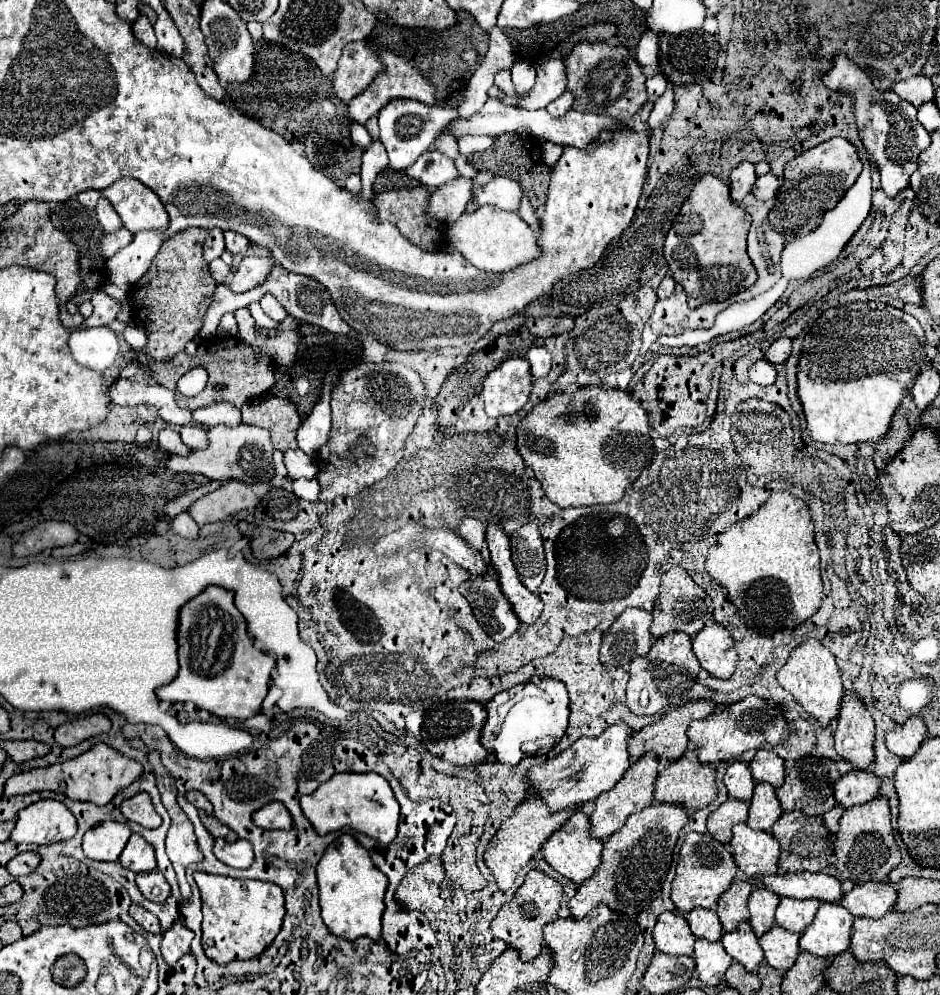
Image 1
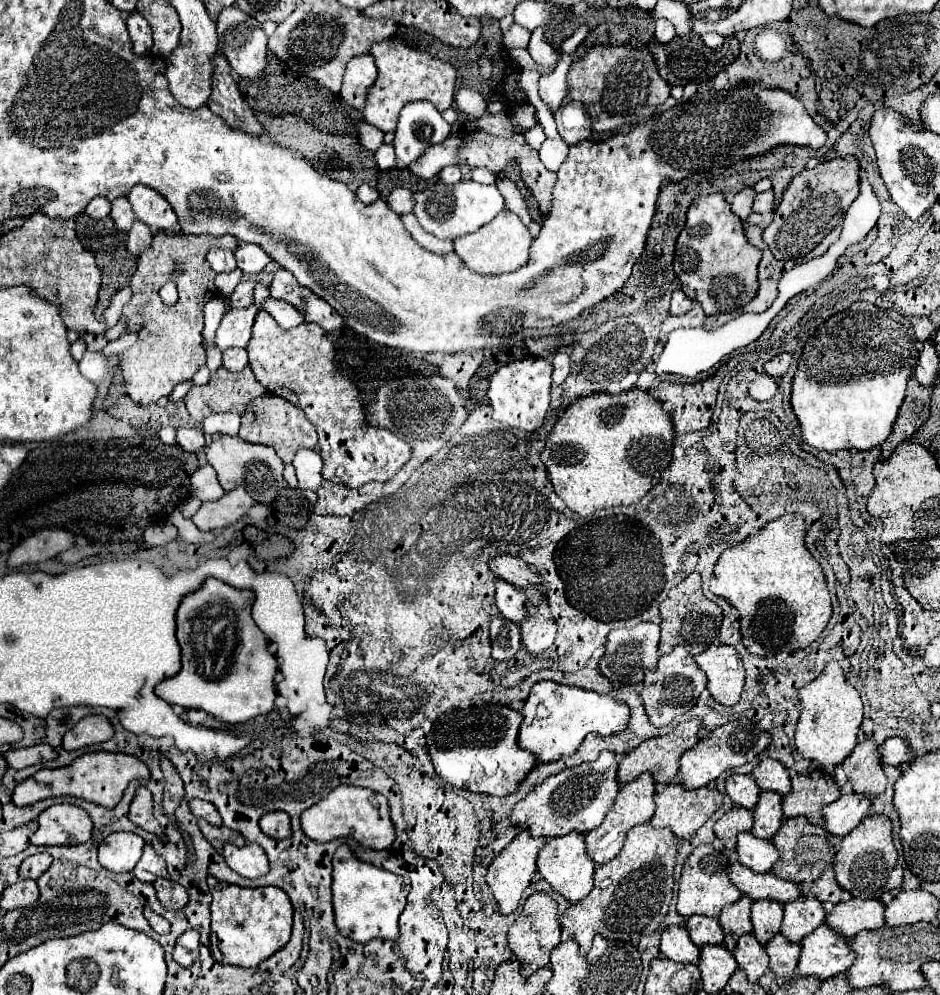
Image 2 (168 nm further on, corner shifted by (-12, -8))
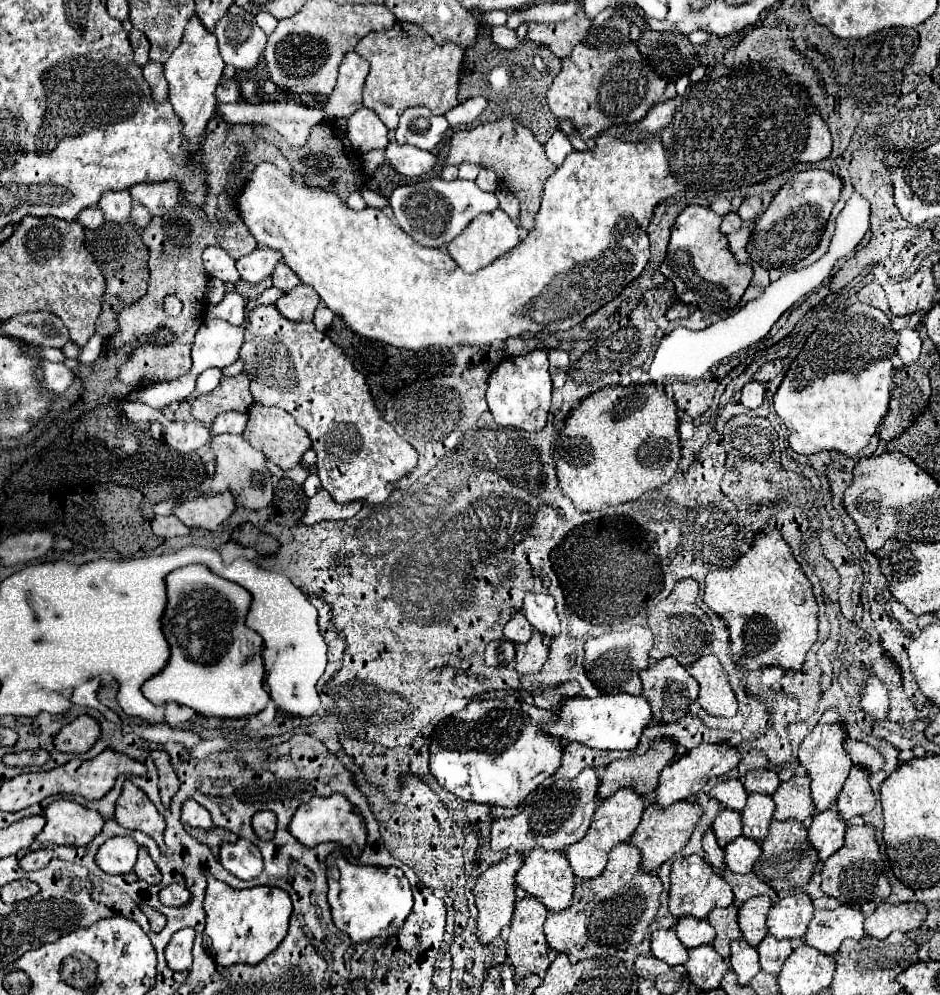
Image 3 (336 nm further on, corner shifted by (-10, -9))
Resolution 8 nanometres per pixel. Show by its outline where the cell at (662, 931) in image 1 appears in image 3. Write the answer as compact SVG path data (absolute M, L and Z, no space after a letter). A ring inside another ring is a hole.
M659 929L651 933L651 955L665 961L667 965L683 965L689 957L687 947L681 945L671 929Z

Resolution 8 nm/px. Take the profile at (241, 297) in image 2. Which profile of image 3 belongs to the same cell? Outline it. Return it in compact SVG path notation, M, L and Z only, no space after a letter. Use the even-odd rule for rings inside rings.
M227 293L217 305L209 305L205 311L207 319L223 319L231 325L243 325L245 321L245 301L237 293Z

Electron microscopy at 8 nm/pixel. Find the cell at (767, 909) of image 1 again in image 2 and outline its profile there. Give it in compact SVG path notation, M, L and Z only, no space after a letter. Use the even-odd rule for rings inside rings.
M755 900L751 908L751 922L753 922L753 936L767 944L779 930L783 920L783 906L773 900Z

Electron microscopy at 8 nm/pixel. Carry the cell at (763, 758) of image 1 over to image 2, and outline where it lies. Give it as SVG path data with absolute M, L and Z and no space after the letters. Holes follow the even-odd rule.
M763 758L759 766L753 770L753 778L761 790L773 790L779 794L791 792L791 778L787 768L773 758Z

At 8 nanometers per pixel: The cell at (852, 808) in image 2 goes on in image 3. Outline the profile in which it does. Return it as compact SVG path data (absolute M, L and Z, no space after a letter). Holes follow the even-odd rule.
M835 809L817 813L807 831L807 839L819 853L819 861L827 861L841 845L845 837L845 821L837 817Z

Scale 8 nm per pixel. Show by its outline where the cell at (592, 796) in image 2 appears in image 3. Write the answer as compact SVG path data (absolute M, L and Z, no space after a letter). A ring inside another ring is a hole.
M587 767L577 775L577 779L555 781L549 787L537 789L531 797L527 797L527 801L523 801L523 809L517 815L493 821L491 849L511 853L527 853L535 847L543 847L545 851L565 851L587 833L597 807L597 787L597 771Z

